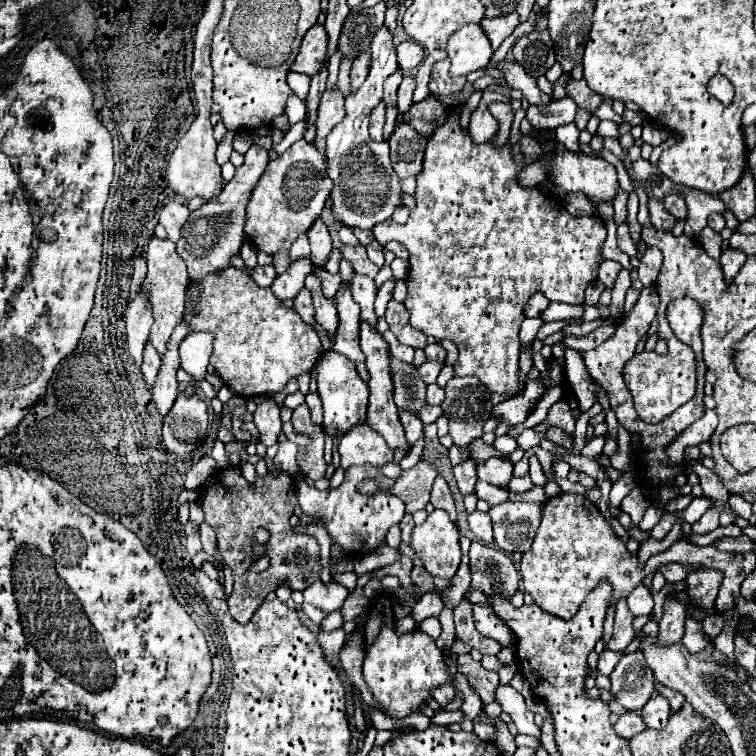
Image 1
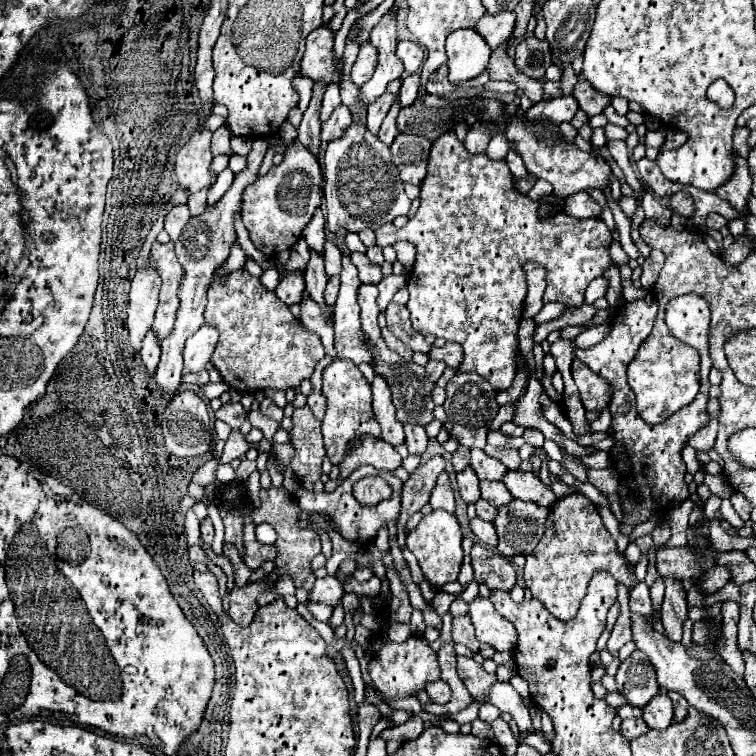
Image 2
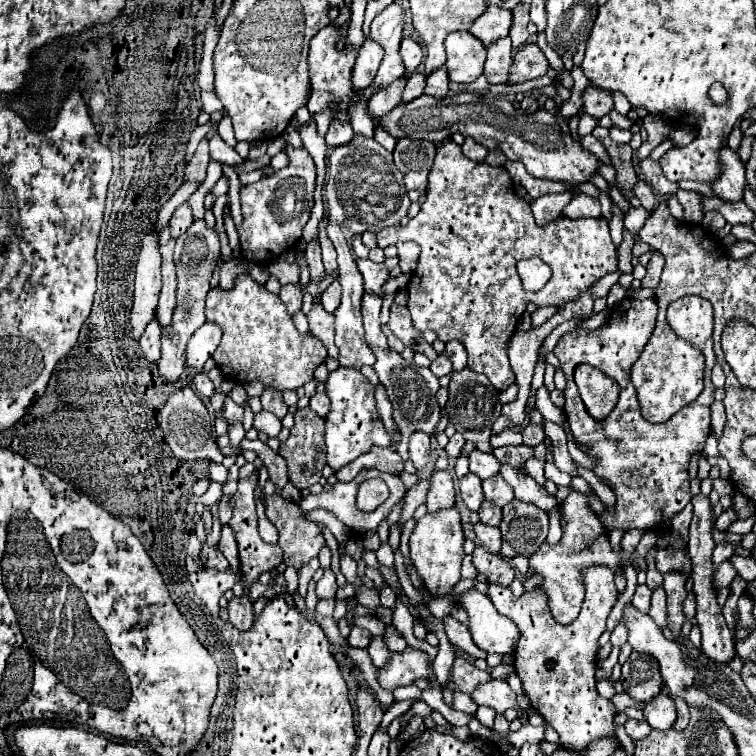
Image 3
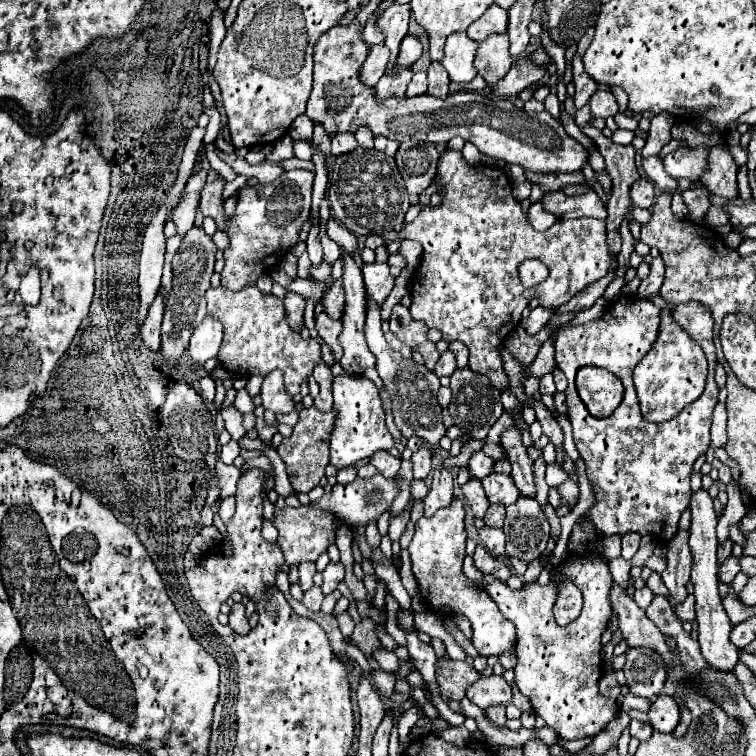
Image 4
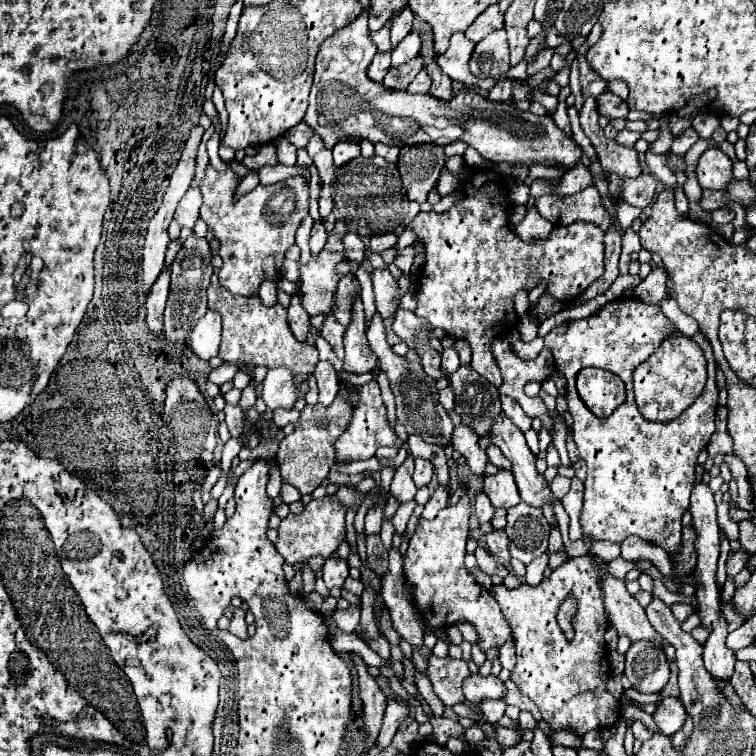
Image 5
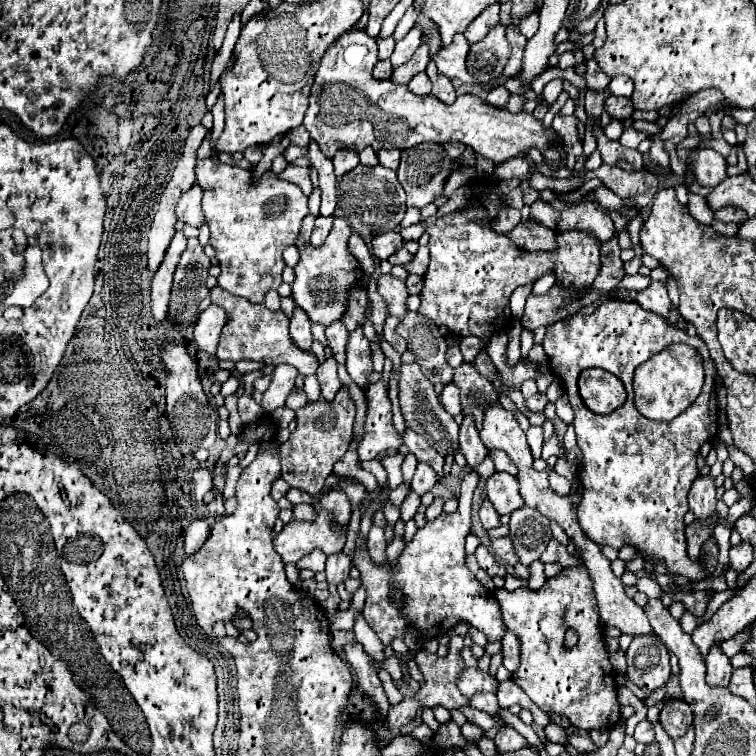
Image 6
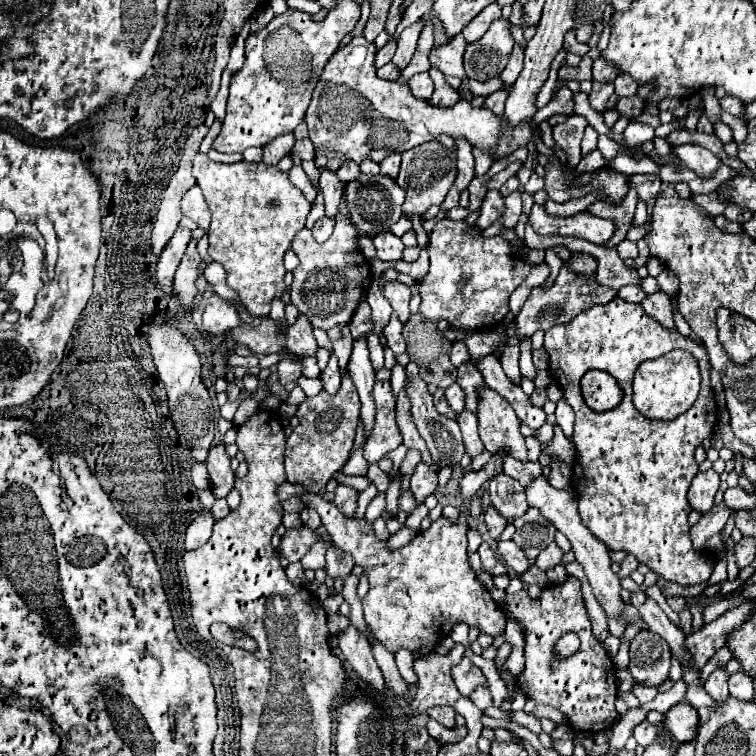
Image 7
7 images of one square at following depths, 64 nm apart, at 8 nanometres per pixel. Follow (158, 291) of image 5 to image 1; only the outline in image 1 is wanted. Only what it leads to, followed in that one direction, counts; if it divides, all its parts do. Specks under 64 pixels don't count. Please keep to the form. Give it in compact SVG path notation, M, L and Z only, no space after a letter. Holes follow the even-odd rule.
M146 344L144 362L142 362L142 374L144 374L144 382L146 382L148 388L154 386L156 376L158 376L158 372L160 372L160 364L162 364L162 360L160 360L160 356L156 354L156 350L154 350L150 344Z

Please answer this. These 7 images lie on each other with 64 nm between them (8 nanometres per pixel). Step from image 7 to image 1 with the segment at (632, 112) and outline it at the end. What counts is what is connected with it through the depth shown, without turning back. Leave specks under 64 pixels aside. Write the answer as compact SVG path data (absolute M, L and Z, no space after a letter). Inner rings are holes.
M568 80L566 84L566 94L578 104L578 108L586 108L588 112L596 110L602 102L602 96L592 92L584 80Z

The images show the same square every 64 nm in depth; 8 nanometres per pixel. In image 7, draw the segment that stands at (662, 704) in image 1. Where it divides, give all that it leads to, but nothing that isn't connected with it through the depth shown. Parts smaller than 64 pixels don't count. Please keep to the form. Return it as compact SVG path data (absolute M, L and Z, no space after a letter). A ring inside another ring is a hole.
M680 702L680 704L676 704L676 708L672 708L664 714L664 724L672 732L674 740L678 744L684 744L684 742L690 742L696 738L698 714L690 704Z

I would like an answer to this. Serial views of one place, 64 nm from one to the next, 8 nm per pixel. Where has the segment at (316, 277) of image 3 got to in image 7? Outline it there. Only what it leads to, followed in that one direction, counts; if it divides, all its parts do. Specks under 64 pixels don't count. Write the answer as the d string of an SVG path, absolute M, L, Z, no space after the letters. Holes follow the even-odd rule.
M320 218L320 220L314 224L314 228L312 228L314 240L316 240L316 242L324 242L326 238L330 238L332 228L334 228L334 218Z

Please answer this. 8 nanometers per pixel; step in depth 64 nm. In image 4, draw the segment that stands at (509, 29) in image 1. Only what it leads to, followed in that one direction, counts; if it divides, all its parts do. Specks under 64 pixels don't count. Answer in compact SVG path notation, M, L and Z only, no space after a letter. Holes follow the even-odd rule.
M492 4L492 8L488 8L488 12L480 16L476 24L468 26L466 32L472 40L482 42L492 34L506 34L506 28L508 28L508 12L498 4Z

